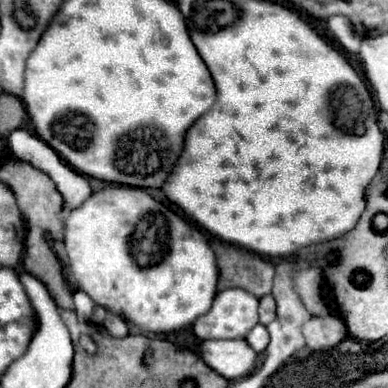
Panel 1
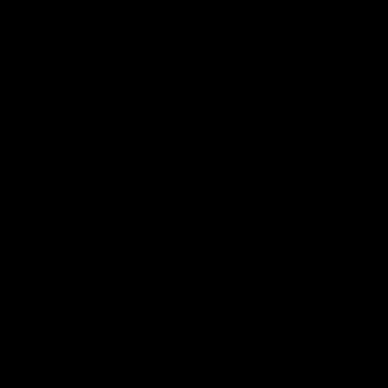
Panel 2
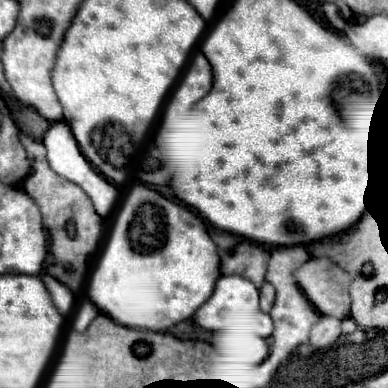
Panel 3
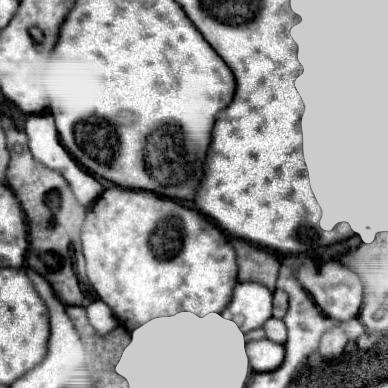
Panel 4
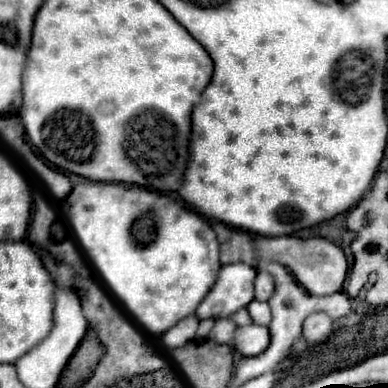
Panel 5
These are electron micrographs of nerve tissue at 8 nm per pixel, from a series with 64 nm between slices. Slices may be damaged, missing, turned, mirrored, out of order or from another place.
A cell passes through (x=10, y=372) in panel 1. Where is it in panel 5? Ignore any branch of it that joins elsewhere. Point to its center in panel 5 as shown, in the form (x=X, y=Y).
(x=41, y=370)

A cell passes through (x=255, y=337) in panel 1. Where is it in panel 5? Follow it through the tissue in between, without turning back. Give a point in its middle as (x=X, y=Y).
(x=261, y=312)

